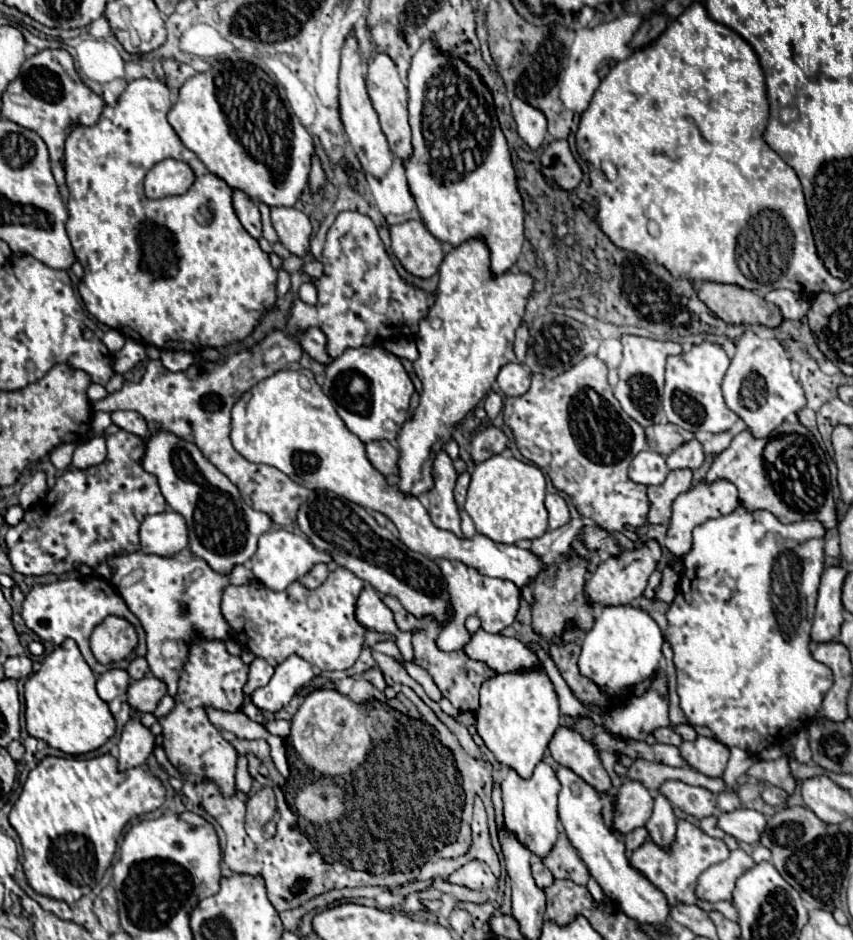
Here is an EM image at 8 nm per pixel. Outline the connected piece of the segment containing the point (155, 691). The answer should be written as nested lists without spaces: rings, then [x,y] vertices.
[[[143,677],[139,681],[133,681],[127,689],[127,703],[141,713],[153,713],[157,709],[157,703],[167,693],[167,687],[163,681],[155,677]]]

